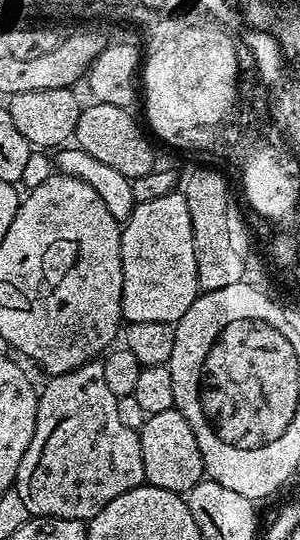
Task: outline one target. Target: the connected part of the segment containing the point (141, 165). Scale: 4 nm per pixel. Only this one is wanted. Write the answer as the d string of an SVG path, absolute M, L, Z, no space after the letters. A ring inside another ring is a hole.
M94 102L88 105L88 108L86 105L79 113L73 137L74 143L83 148L85 154L89 154L97 162L105 162L105 166L113 166L113 170L125 174L130 181L157 168L157 152L151 149L152 137L145 131L142 123L139 125L130 116L132 113L128 109Z

